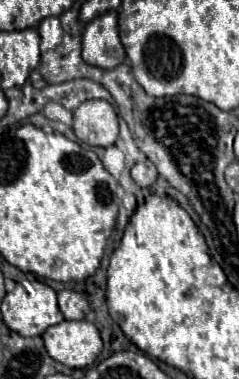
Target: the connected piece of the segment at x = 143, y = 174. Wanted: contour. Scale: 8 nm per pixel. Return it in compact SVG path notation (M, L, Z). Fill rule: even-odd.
M148 159L142 163L136 163L132 167L132 179L136 181L138 187L152 187L158 179L158 171L154 167L154 163L150 163Z

